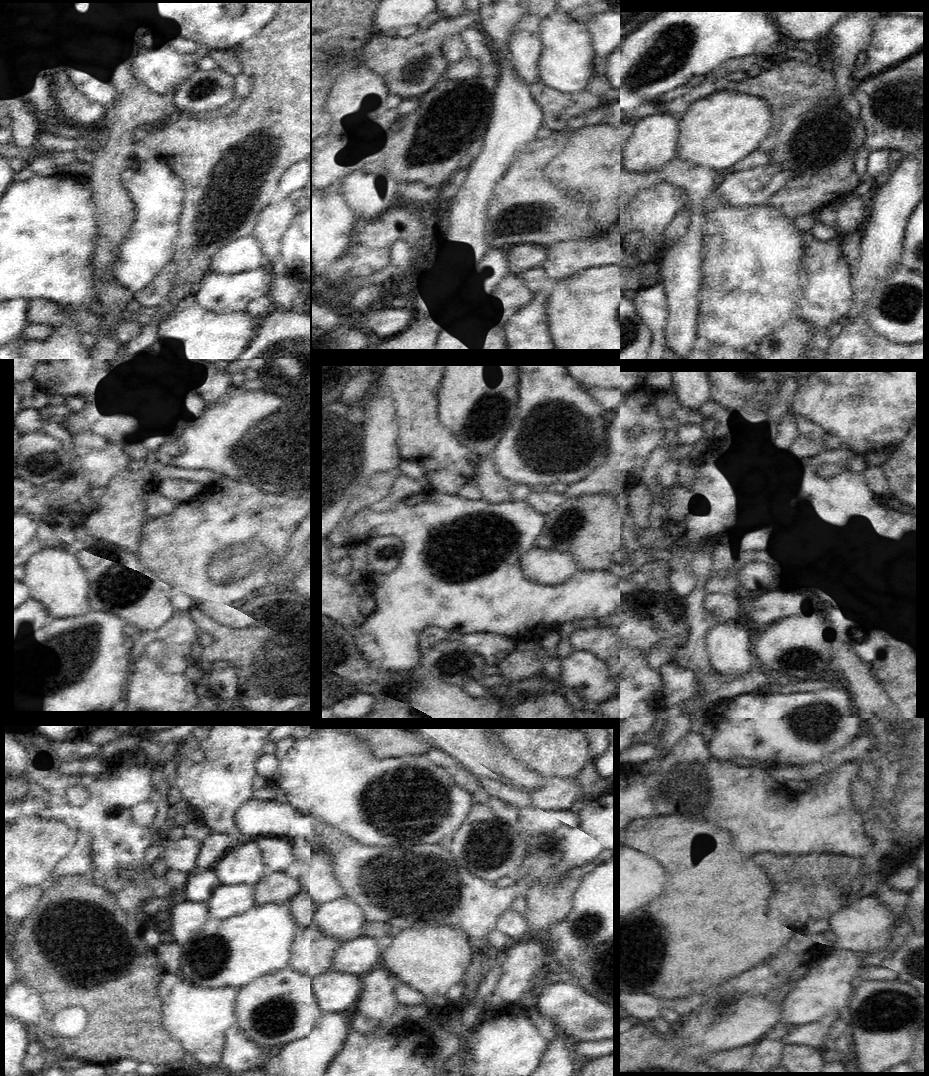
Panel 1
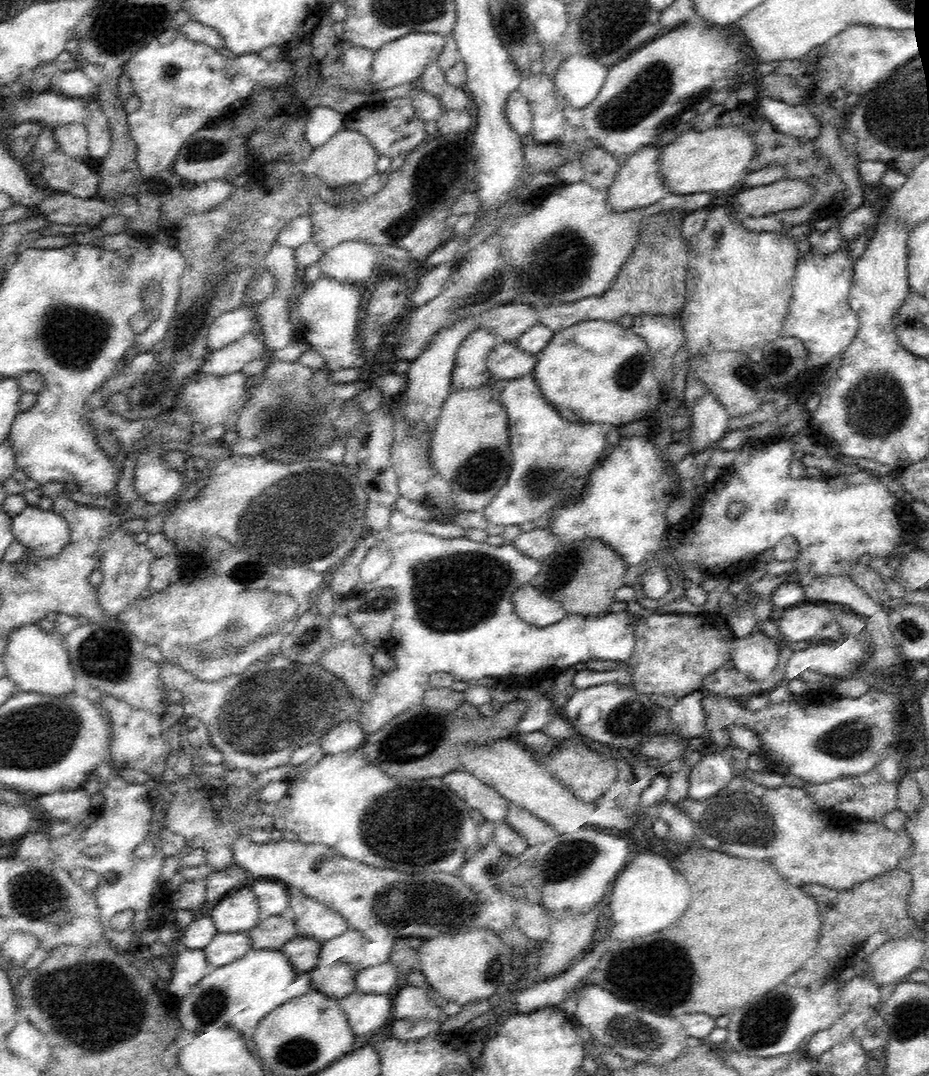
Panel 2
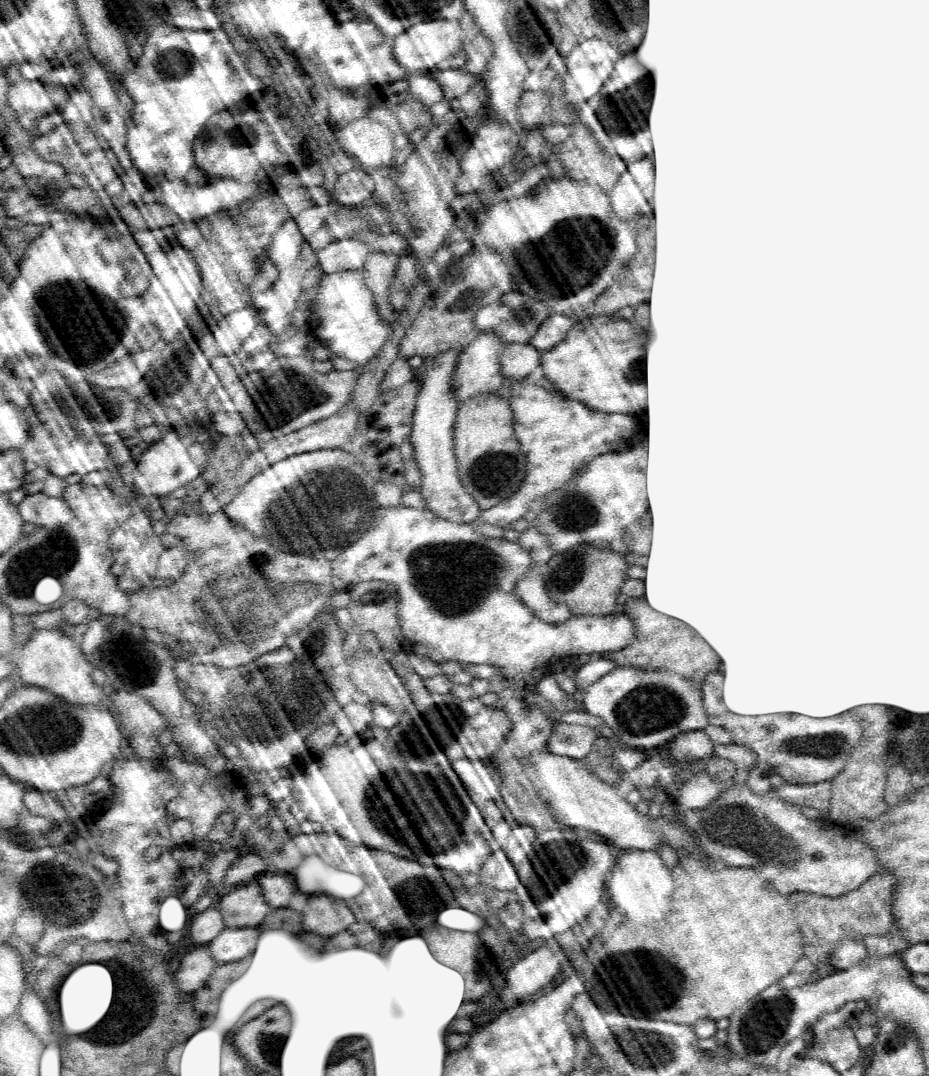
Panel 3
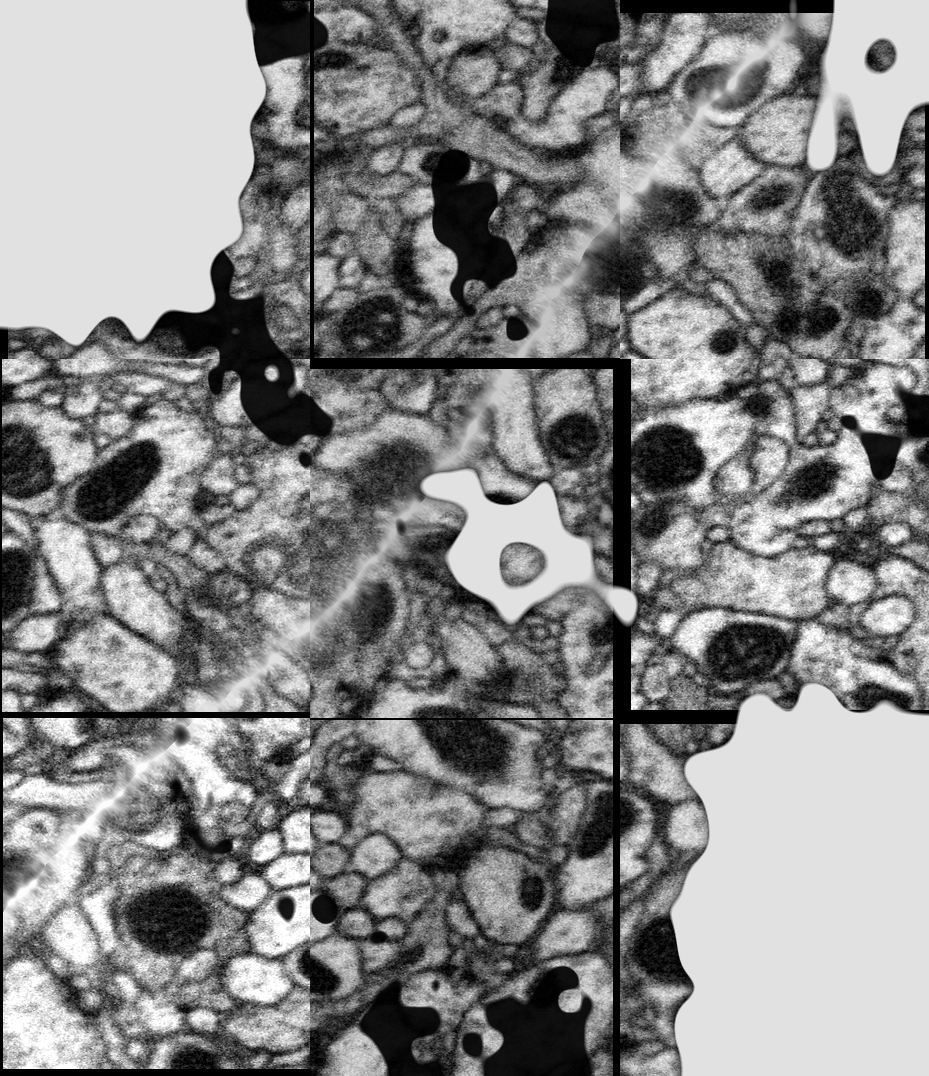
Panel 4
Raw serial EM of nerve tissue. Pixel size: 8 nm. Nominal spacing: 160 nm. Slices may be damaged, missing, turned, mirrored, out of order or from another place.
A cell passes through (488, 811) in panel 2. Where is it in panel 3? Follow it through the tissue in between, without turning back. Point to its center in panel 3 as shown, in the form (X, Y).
(479, 775)

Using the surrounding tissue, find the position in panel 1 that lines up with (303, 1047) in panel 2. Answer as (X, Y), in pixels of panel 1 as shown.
(278, 1016)

